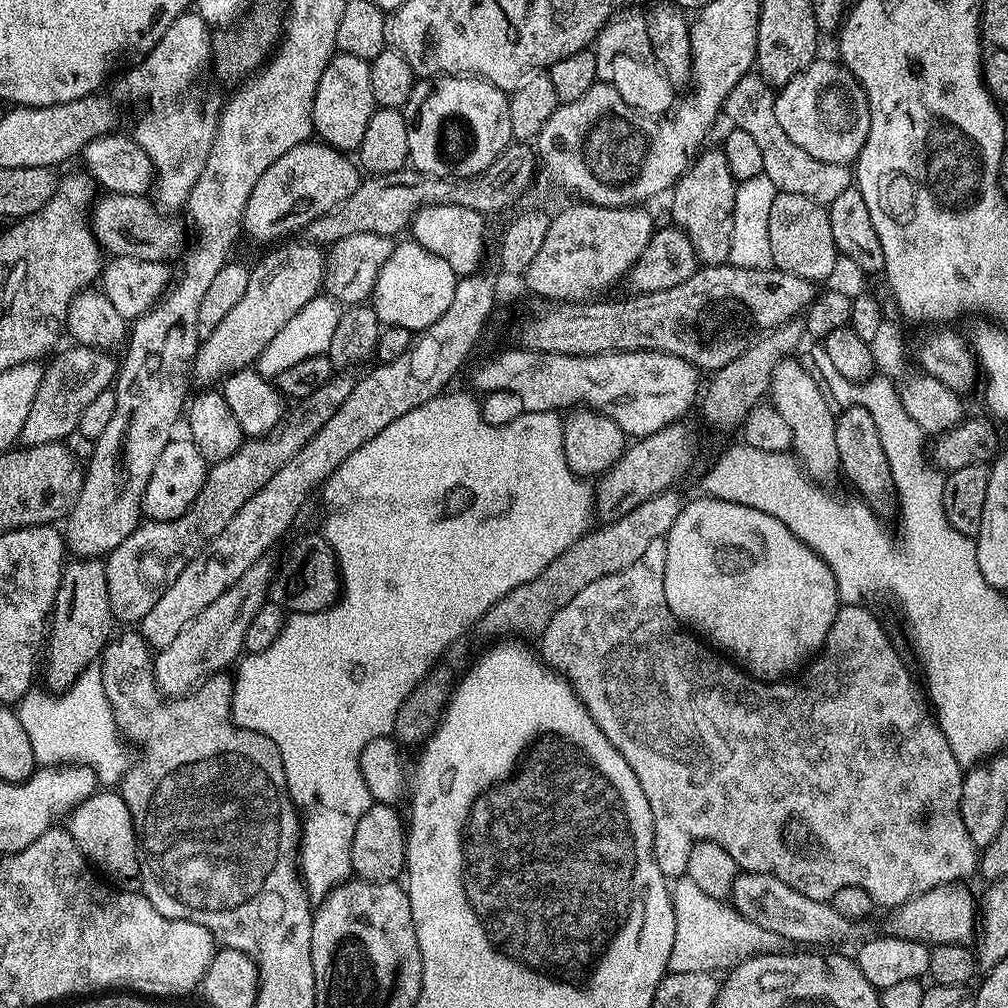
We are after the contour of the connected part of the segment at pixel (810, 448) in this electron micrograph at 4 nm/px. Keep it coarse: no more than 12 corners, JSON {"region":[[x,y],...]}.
{"region":[[796,358],[774,370],[770,403],[816,482],[840,472],[837,413]]}

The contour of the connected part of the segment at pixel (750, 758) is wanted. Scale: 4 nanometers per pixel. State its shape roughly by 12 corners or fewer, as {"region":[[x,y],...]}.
{"region":[[667,539],[538,640],[693,843],[890,910],[967,881],[965,769],[879,618],[757,680]]}

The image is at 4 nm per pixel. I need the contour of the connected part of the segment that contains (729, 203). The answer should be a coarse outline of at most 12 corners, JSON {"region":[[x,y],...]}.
{"region":[[701,151],[671,189],[701,265],[726,264],[737,181]]}

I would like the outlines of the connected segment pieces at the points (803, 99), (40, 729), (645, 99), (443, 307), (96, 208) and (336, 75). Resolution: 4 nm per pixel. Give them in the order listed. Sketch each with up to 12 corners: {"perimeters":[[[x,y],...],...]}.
{"perimeters":[[[817,58],[775,93],[786,138],[848,166],[870,114],[847,68]],[[99,667],[18,702],[37,765],[130,767]],[[617,15],[594,41],[596,79],[629,109],[671,113],[674,89],[646,19]],[[411,238],[382,266],[370,306],[420,334],[450,310],[458,277]],[[104,194],[90,209],[109,257],[172,262],[190,232],[147,195]],[[340,52],[314,94],[312,130],[359,149],[378,107],[369,61]]]}

